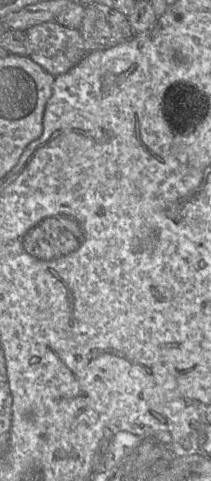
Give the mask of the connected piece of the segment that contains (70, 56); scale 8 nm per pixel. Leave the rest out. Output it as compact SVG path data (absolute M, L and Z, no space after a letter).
M56 21L34 25L25 33L30 45L29 57L54 77L70 71L89 53L78 29L67 28Z

